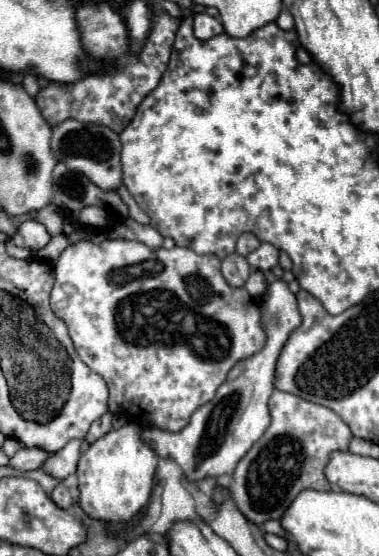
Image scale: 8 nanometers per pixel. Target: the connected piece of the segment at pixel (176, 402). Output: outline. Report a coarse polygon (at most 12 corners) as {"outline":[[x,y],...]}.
{"outline":[[68,245],[52,311],[112,415],[180,431],[266,343],[220,259]]}

